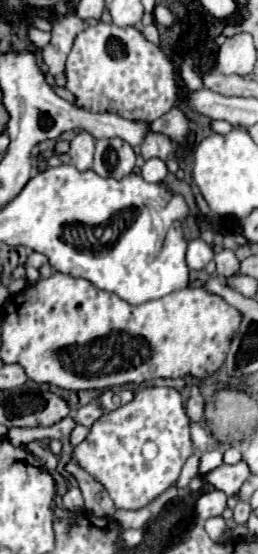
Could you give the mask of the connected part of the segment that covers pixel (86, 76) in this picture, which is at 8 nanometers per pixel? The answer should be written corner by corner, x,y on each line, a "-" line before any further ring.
98,22
76,36
66,58
66,88
74,94
74,106
96,114
118,114
128,120
152,122
164,116
178,98
172,60
160,46
148,42
140,30
116,28

